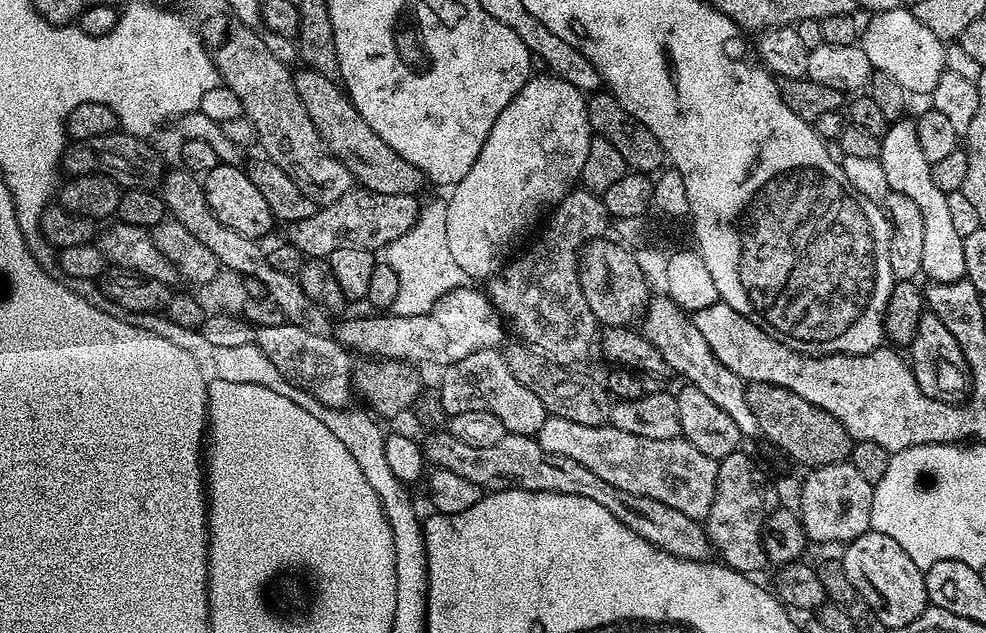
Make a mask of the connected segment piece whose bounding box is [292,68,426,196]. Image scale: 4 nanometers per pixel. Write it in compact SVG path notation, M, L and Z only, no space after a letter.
M313 68L297 71L292 77L294 90L298 90L298 98L302 98L302 106L306 106L306 114L310 114L310 122L314 122L314 130L322 138L328 150L350 170L353 181L361 189L378 194L410 194L416 196L419 188L426 184L426 177L398 150L386 146L374 130L370 130L370 122L358 114L358 110L348 99L348 93L336 80L323 76Z

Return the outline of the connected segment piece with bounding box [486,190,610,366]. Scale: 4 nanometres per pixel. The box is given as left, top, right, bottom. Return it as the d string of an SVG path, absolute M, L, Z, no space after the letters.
M573 190L551 209L547 217L548 225L540 232L540 237L521 254L517 260L509 259L495 276L487 281L486 295L492 305L506 321L507 327L517 332L519 339L536 348L555 364L580 366L592 356L594 341L598 336L598 321L580 281L580 249L592 240L599 240L610 223L610 217L603 199L597 193L587 190Z

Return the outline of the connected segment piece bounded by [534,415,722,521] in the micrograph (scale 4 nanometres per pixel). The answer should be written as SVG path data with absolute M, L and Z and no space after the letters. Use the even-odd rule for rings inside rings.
M548 415L534 438L542 450L582 462L586 470L594 470L598 478L610 482L610 486L618 486L618 490L666 502L666 506L674 506L674 510L682 510L682 514L695 520L703 521L710 514L721 465L680 436L661 440L638 438L638 434L626 434L626 430L613 428L611 423L582 426L570 422L570 418Z

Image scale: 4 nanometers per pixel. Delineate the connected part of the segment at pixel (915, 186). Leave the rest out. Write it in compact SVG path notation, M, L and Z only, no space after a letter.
M901 118L889 123L888 132L880 142L878 157L882 170L886 170L886 182L891 191L906 194L922 210L926 222L926 247L922 250L923 275L929 276L929 281L937 284L953 284L956 280L965 279L966 254L964 253L964 238L954 230L953 219L950 218L950 207L947 201L948 193L943 192L935 181L932 173L933 161L922 154L922 146L916 133L915 119Z

